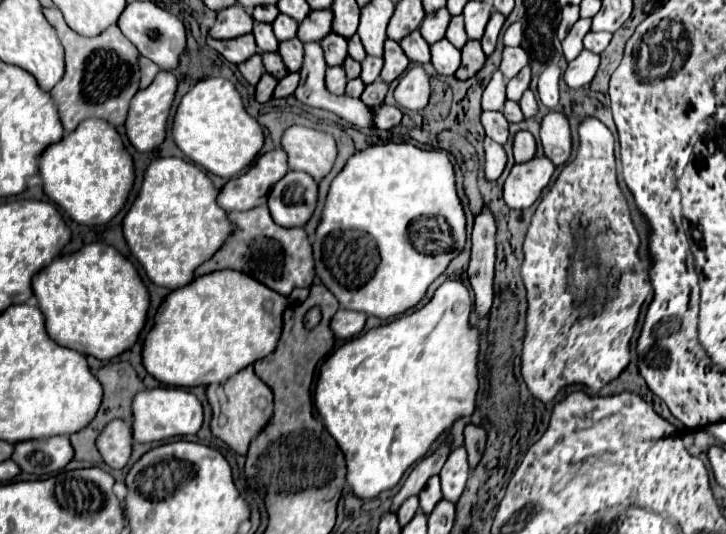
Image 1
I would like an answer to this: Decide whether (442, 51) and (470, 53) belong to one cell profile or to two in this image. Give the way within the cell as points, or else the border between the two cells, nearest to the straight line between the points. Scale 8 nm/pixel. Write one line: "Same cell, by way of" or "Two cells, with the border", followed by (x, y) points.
Two cells, with the border (454, 76), (455, 72), (457, 71), (457, 68), (460, 68), (461, 65), (460, 49)

